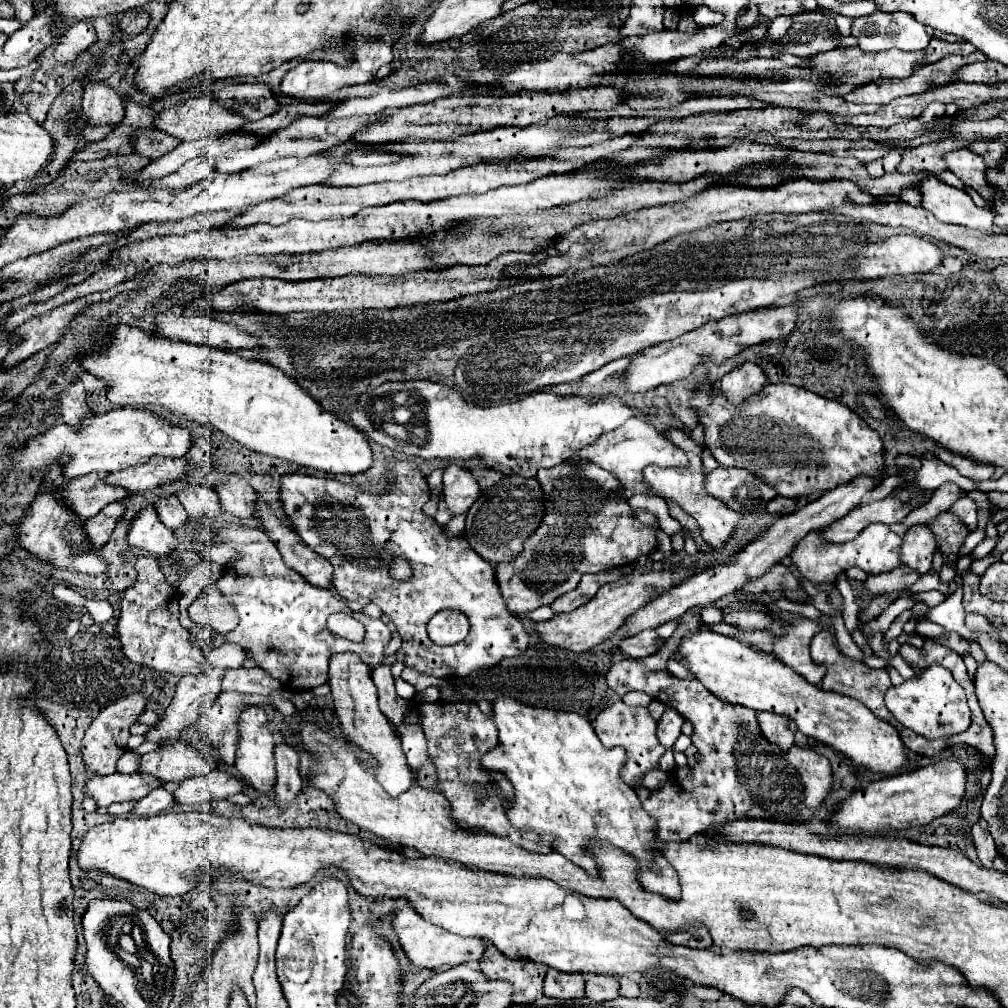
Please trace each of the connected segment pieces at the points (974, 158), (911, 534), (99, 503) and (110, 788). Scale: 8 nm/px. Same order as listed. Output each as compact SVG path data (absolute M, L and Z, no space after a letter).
M963 148L963 150L955 150L947 154L947 168L959 176L969 188L977 190L985 200L995 200L999 196L1005 196L1001 192L1001 188L995 188L989 180L987 180L987 164L983 160L983 156L973 154L971 150Z
M929 524L911 526L903 536L901 562L925 574L931 568L935 550L937 550L937 540L935 540L935 534L931 532L931 526Z
M91 472L87 476L75 476L67 480L67 500L71 500L71 508L83 516L83 520L99 514L107 504L121 500L129 492L105 484L101 478L105 474Z
M135 772L135 774L109 774L109 776L91 776L87 778L87 784L83 788L85 796L93 798L97 806L109 806L113 802L125 802L125 800L139 800L147 796L153 788L161 786L159 780L153 776Z

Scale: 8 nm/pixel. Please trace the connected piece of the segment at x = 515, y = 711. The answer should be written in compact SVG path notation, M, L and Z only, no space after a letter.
M499 696L493 702L493 714L491 714L497 730L499 730L499 744L485 752L481 756L481 766L489 772L501 772L509 778L509 782L515 788L513 798L505 800L507 802L507 818L515 828L527 828L531 830L531 838L539 840L541 834L551 834L553 836L553 848L563 854L567 860L575 862L583 870L587 870L591 876L597 876L597 866L595 860L583 850L587 846L587 840L609 840L613 846L627 850L633 854L641 868L639 868L639 882L643 884L645 890L663 894L667 898L679 898L681 896L681 886L677 880L677 872L671 868L671 864L663 858L657 856L657 866L661 868L659 874L649 872L649 864L653 858L653 844L655 844L655 820L647 816L643 810L635 790L627 786L619 774L623 768L627 754L623 748L605 748L599 744L599 738L595 736L591 724L587 718L575 712L561 712L561 710L551 710L551 708L535 708L529 704L523 704L515 700L513 696Z

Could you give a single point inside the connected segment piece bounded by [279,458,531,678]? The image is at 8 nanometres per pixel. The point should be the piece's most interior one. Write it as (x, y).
(363, 530)

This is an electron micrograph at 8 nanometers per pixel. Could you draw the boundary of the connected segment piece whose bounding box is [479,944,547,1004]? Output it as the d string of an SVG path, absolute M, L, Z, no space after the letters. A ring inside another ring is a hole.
M487 944L479 968L491 980L507 980L513 984L513 1004L531 1004L543 996L545 964L507 958L493 944Z

